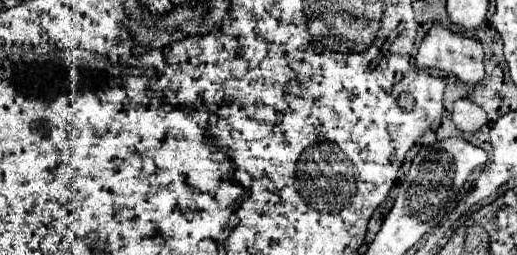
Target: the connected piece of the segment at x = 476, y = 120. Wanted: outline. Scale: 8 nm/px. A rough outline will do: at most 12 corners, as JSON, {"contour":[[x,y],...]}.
{"contour":[[468,97],[454,101],[452,121],[474,133],[488,123],[486,111]]}

